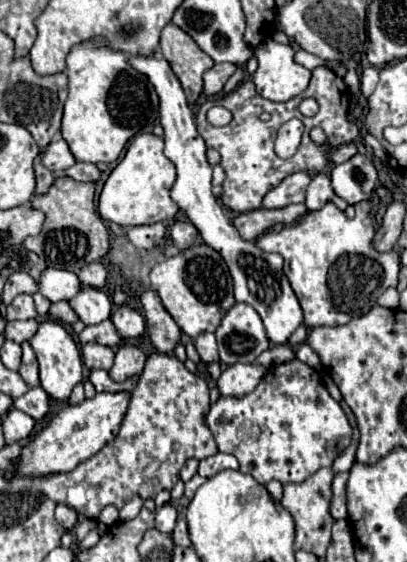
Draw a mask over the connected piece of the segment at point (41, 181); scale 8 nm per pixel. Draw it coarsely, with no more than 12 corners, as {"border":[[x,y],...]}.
{"border":[[41,154],[35,158],[37,194],[45,194],[55,176],[41,164]]}

